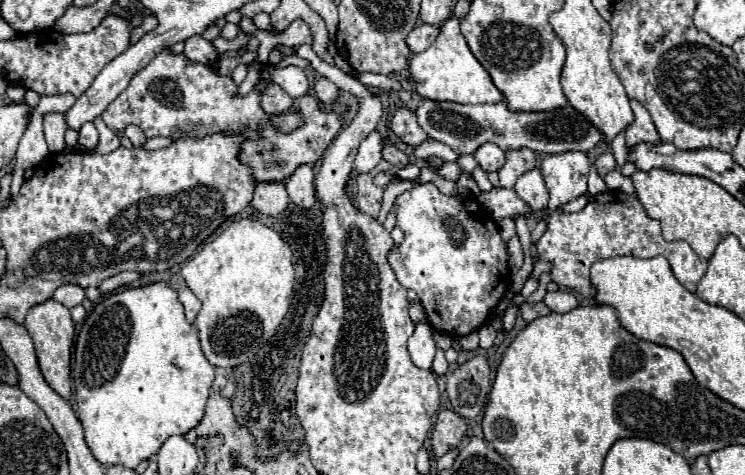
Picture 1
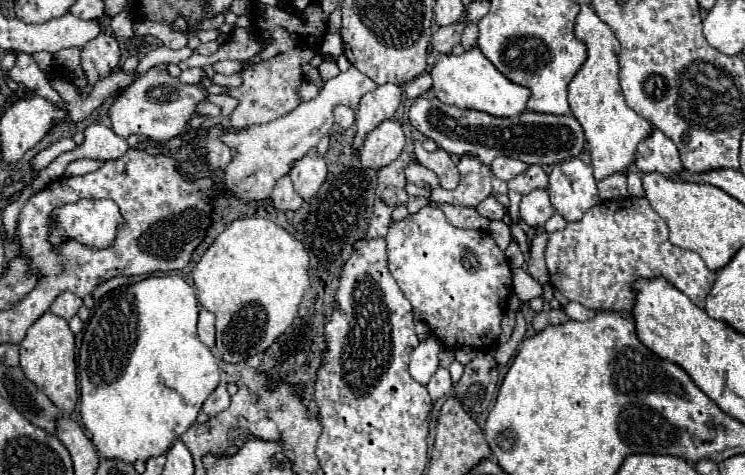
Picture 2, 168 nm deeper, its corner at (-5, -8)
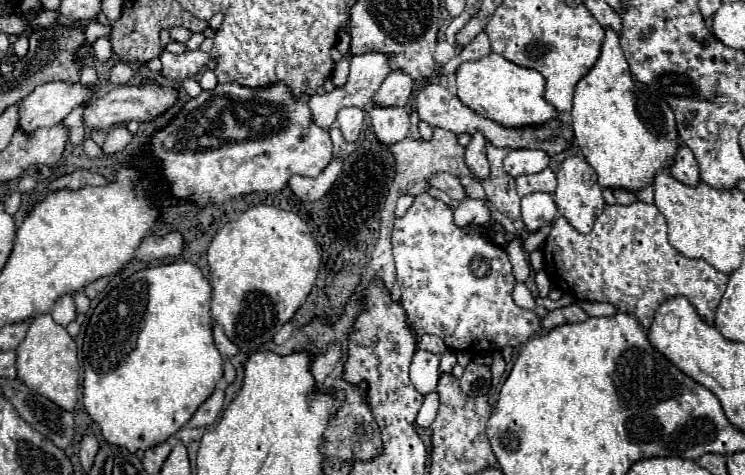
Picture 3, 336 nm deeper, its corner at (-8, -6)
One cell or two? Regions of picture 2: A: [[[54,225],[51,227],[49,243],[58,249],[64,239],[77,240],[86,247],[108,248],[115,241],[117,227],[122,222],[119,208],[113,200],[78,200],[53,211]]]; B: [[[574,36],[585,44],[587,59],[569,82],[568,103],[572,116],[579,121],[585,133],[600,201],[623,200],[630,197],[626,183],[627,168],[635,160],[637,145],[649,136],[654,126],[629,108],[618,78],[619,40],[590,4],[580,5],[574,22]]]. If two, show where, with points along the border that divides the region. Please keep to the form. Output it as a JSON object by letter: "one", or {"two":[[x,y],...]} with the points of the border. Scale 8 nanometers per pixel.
{"A":"one","B":{"two":[[626,171],[614,171],[597,181]]}}

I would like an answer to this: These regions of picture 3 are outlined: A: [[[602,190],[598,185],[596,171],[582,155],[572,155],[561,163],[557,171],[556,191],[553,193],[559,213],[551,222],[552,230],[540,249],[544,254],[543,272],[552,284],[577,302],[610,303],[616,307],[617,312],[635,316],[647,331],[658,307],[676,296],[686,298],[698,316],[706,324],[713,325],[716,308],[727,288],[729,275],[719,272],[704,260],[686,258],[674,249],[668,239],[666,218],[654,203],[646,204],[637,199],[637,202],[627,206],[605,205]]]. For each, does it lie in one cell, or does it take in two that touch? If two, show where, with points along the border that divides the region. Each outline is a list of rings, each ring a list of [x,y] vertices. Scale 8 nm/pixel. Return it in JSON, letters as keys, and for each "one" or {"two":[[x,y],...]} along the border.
{"A":{"two":[[605,205],[587,233],[578,231],[560,214],[558,215]]}}

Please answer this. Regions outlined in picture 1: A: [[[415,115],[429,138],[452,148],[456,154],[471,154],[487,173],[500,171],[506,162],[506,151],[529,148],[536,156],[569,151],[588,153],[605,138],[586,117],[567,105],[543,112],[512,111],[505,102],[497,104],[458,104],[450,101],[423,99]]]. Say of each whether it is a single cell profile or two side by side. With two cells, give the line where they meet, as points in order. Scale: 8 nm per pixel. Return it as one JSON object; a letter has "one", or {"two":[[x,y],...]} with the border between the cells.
{"A":{"two":[[505,151],[496,143],[487,142],[473,155]]}}

